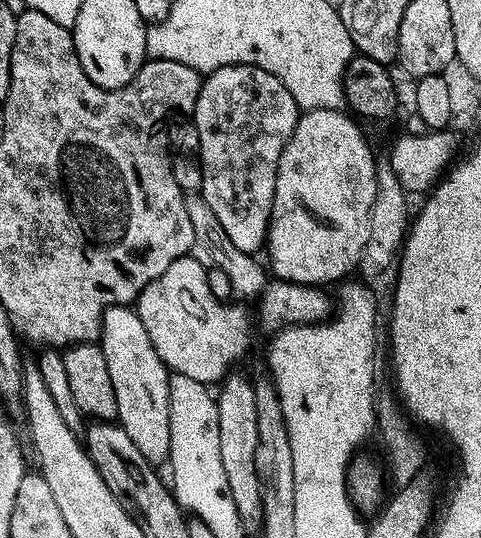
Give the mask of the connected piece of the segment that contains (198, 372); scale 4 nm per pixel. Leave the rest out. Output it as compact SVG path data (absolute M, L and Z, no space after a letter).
M185 256L174 260L158 280L146 284L146 288L138 295L134 303L136 314L142 320L142 328L146 328L146 336L150 336L150 344L154 344L154 352L164 361L169 371L182 376L190 376L190 380L198 380L205 384L219 383L228 377L232 366L248 350L252 338L248 335L248 314L240 306L228 306L227 301L214 296L208 283L208 270L194 256Z

